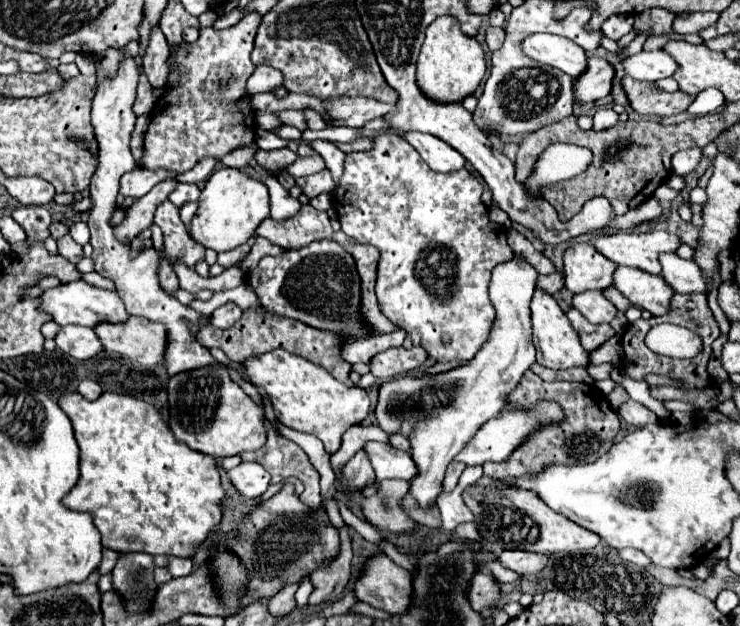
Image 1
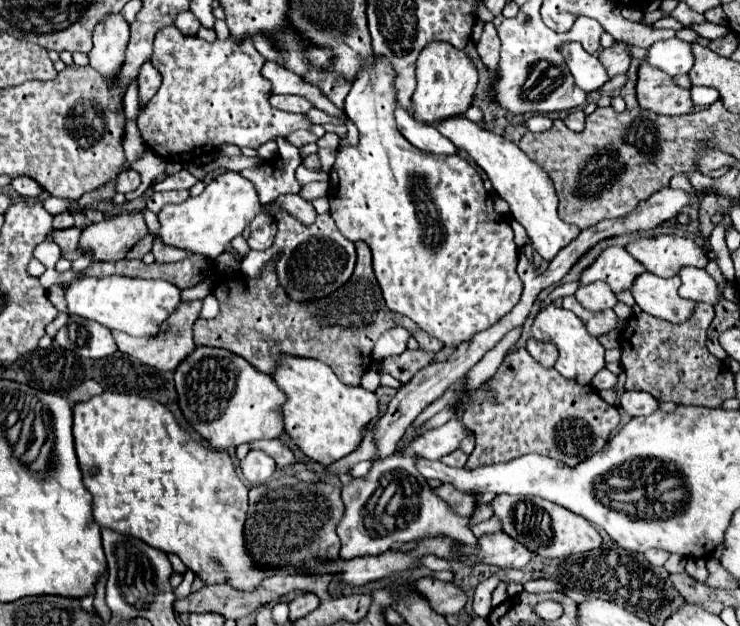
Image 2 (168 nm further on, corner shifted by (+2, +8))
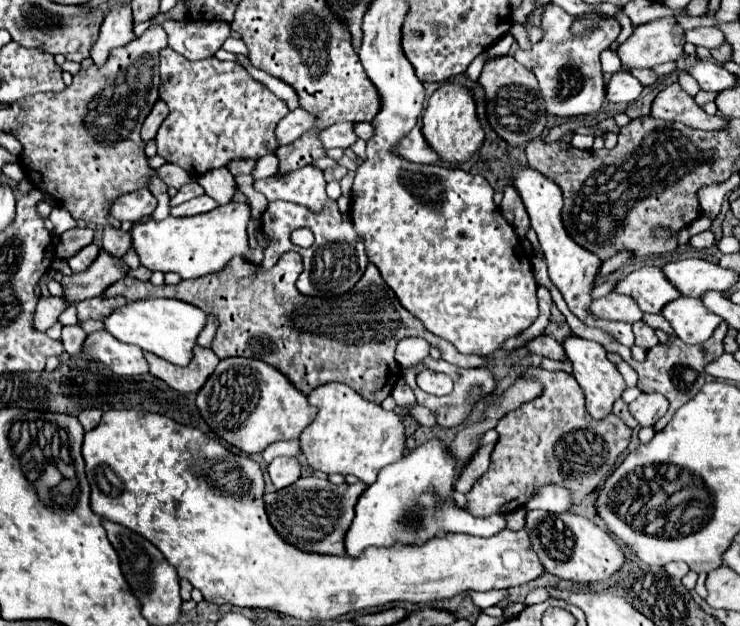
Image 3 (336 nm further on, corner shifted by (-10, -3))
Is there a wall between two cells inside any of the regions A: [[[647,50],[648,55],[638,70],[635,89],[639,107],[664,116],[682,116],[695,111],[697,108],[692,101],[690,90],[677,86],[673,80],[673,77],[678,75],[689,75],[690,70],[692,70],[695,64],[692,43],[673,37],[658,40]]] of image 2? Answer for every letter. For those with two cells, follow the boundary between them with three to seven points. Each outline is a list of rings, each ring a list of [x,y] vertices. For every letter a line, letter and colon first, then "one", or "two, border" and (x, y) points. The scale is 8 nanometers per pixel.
A: two, border (644, 62), (658, 67), (673, 76)

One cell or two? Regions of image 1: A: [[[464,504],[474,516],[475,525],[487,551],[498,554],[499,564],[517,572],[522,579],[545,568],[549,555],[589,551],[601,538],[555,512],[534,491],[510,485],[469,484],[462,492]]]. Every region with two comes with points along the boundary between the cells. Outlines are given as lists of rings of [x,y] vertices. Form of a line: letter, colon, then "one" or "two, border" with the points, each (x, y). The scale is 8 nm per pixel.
A: two, border (498, 554), (504, 549), (512, 548), (537, 551), (548, 555)

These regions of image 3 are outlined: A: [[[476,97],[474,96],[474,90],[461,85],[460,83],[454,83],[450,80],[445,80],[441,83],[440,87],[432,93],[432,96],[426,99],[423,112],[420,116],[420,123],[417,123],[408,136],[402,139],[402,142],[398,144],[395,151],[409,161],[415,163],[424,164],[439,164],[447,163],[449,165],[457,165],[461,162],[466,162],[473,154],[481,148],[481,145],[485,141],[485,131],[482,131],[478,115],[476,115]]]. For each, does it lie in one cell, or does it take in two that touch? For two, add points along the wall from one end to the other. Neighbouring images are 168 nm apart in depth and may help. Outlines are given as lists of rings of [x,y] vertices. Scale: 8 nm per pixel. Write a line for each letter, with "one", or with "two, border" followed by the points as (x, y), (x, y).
A: two, border (420, 123), (421, 133), (425, 141), (439, 155), (442, 162)

